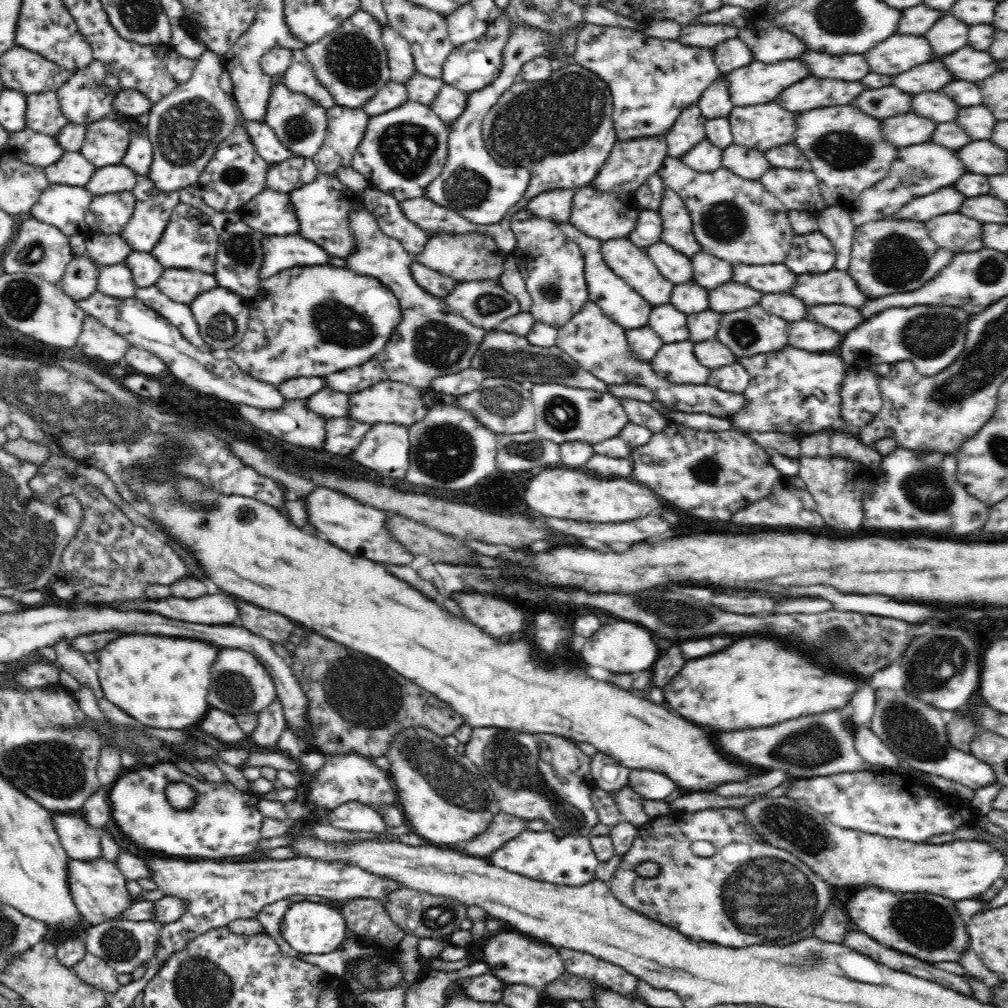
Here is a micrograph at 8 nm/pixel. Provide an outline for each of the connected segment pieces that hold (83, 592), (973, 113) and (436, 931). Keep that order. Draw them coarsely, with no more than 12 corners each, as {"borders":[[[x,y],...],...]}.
{"borders":[[[82,476],[54,592],[135,601],[190,576],[161,536]],[[984,105],[961,107],[954,121],[974,141],[988,140],[997,122]],[[400,887],[378,899],[405,934],[461,930],[467,906]]]}

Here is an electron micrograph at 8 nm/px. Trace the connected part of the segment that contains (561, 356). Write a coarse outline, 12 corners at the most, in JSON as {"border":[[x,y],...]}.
{"border":[[494,329],[471,366],[485,378],[608,392],[556,345]]}

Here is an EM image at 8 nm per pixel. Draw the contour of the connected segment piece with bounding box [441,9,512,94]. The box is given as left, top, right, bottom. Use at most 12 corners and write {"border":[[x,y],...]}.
{"border":[[503,9],[480,38],[452,49],[442,80],[466,94],[500,74],[511,35]]}

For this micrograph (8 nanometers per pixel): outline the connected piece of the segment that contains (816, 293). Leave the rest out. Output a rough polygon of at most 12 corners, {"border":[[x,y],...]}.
{"border":[[848,271],[802,273],[796,298],[808,306],[870,300]]}

